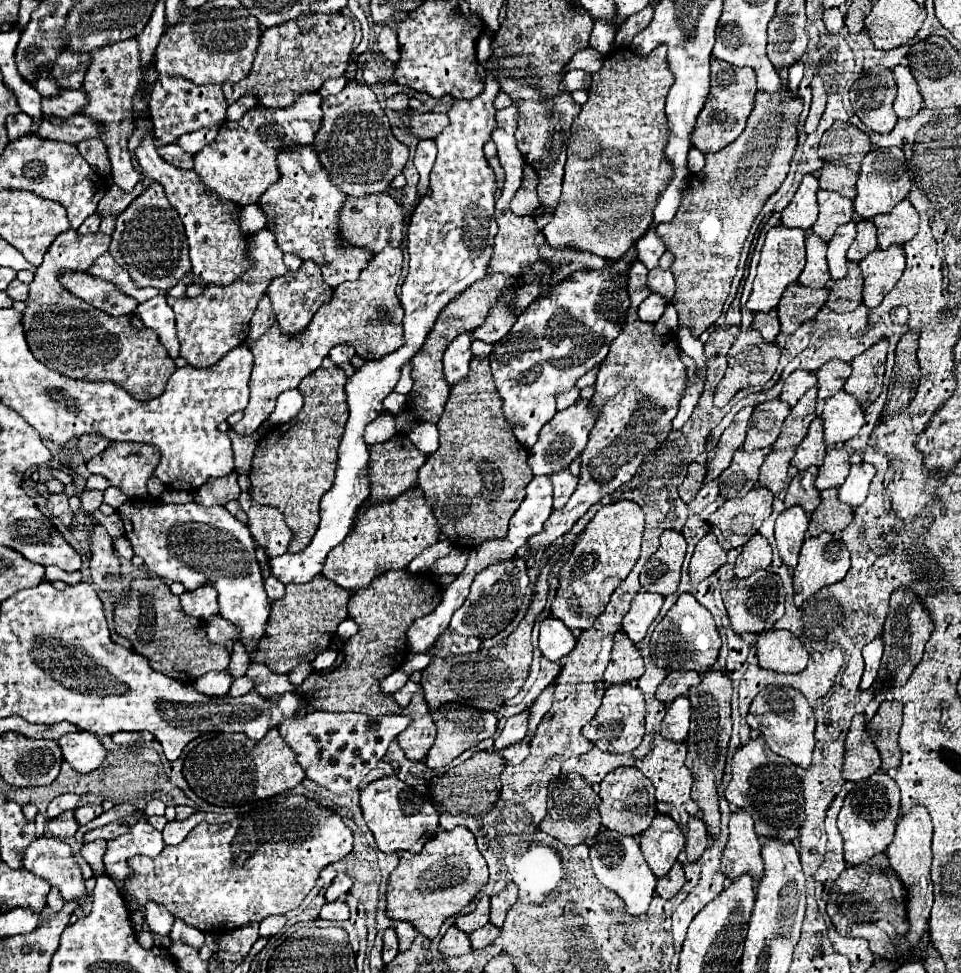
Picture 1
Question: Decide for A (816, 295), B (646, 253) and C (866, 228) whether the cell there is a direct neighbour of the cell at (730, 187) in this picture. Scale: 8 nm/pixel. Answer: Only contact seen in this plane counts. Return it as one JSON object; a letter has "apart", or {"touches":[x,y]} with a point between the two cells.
{"A":"apart","B":{"touches":[661,238]},"C":"apart"}

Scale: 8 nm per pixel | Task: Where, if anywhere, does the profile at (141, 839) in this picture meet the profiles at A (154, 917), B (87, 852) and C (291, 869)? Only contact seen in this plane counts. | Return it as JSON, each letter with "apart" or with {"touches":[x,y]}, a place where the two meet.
{"A":"apart","B":{"touches":[103,857]},"C":{"touches":[140,855]}}

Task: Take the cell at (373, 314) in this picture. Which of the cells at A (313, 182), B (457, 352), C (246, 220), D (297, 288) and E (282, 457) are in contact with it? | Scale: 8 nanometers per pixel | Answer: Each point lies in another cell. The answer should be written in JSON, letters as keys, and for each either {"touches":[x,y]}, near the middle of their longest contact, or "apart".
{"A":{"touches":[359,274]},"B":"apart","C":"apart","D":{"touches":[309,321]},"E":{"touches":[311,372]}}

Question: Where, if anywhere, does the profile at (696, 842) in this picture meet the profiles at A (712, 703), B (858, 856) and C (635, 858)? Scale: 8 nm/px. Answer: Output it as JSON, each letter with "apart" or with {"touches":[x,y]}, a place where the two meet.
{"A":{"touches":[706,828]},"B":"apart","C":"apart"}

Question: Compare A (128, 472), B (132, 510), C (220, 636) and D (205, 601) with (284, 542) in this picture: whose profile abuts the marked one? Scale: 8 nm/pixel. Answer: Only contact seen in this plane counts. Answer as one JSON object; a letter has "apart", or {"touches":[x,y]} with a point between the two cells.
{"A":"apart","B":{"touches":[252,536]},"C":"apart","D":"apart"}

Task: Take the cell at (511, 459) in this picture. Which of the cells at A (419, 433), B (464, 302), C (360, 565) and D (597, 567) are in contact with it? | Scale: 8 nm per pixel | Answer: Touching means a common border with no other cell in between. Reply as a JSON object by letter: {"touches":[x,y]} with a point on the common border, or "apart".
{"A":{"touches":[439,441]},"B":{"touches":[444,406]},"C":{"touches":[431,506]},"D":"apart"}

